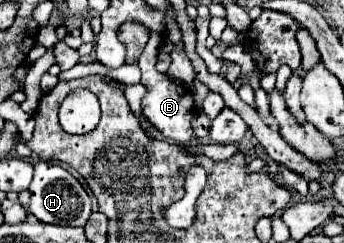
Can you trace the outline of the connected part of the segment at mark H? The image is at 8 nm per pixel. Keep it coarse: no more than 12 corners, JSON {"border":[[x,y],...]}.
{"border":[[35,163],[28,212],[81,227],[91,215],[83,185],[61,165]]}

